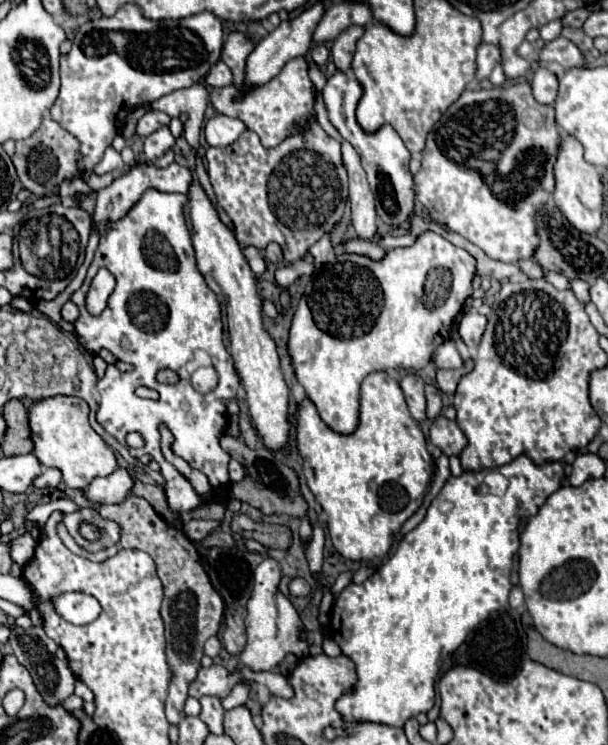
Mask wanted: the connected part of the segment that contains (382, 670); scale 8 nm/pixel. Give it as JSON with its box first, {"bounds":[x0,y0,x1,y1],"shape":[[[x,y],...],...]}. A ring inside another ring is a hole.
{"bounds":[331,453,567,727],"shape":[[[525,453],[497,471],[509,479],[509,489],[503,497],[485,497],[479,493],[479,485],[489,473],[487,469],[479,473],[463,471],[463,475],[447,479],[441,493],[429,505],[425,519],[401,539],[391,559],[365,583],[349,583],[337,597],[331,615],[331,637],[339,643],[343,655],[355,663],[359,675],[353,693],[337,701],[337,711],[343,719],[403,727],[407,719],[429,711],[435,703],[435,681],[443,651],[455,651],[475,625],[507,605],[513,555],[519,549],[519,527],[567,479],[559,461],[547,461],[539,467]]]}

